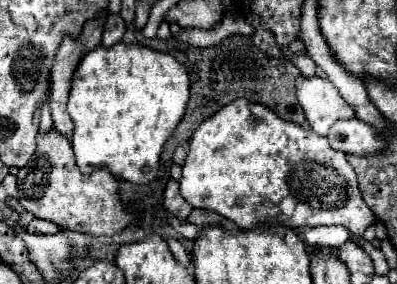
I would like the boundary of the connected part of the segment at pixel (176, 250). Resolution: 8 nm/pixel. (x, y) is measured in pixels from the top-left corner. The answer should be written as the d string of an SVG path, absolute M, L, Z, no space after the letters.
M165 238L165 242L167 242L167 246L169 246L169 250L171 250L171 254L185 266L185 268L189 268L191 266L191 260L189 260L189 256L187 256L187 252L185 252L185 248L181 246L181 242L177 242L175 238Z

